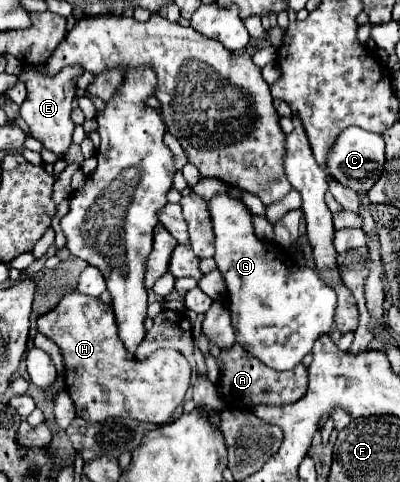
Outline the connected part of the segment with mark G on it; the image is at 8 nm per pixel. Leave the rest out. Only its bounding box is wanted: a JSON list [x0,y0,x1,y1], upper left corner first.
[208,193,336,371]

